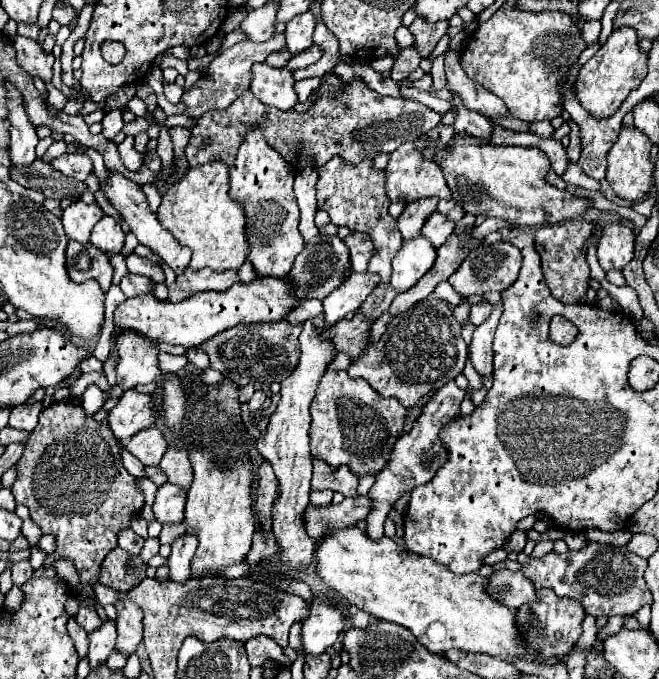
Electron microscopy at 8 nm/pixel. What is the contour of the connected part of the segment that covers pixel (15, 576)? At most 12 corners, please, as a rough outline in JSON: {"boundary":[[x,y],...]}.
{"boundary":[[28,560],[14,564],[12,582],[16,586],[32,578]]}

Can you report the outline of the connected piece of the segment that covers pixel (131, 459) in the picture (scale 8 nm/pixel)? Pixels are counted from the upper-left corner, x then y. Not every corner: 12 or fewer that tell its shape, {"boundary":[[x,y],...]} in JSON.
{"boundary":[[126,448],[120,458],[132,476],[144,476],[144,466]]}

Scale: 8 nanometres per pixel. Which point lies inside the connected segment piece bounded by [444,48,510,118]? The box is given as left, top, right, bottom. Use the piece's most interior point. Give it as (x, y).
(474, 97)

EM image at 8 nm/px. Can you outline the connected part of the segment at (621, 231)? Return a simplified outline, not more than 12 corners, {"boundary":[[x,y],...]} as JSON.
{"boundary":[[610,224],[598,242],[604,272],[624,270],[634,256],[634,230]]}

